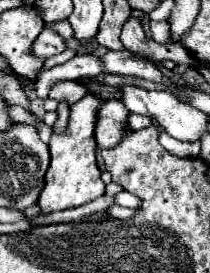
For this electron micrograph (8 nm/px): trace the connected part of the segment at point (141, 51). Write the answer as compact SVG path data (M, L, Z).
M133 17L125 23L125 29L121 33L121 43L135 57L147 59L151 63L165 61L165 59L171 59L171 61L183 63L183 65L193 63L193 57L189 57L189 53L181 45L177 47L177 51L171 51L173 45L171 47L167 43L161 45L161 43L155 43L151 37L145 37L145 31L143 31L141 23L137 19L133 19Z

